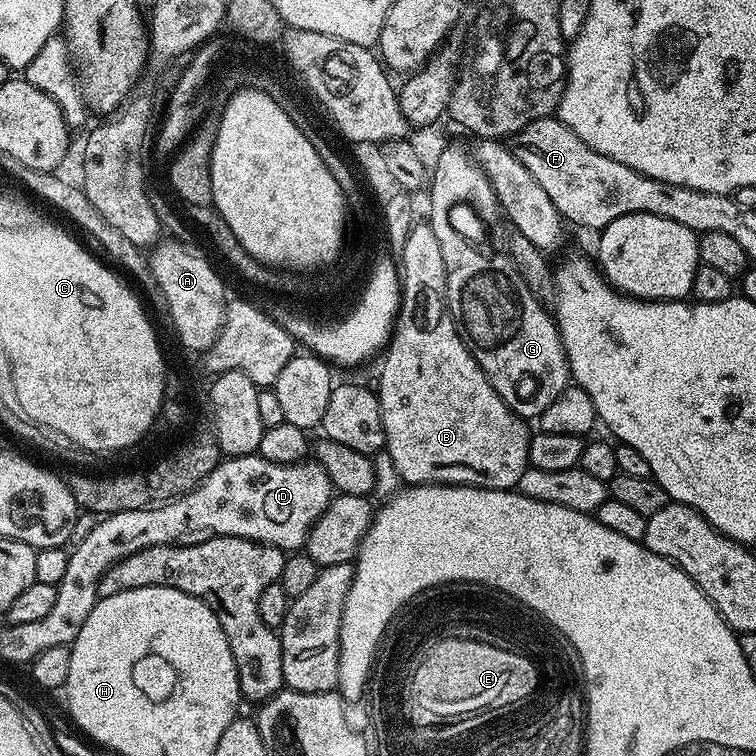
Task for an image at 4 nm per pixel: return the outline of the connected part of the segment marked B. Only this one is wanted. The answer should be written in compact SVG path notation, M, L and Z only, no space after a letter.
M416 222L409 231L405 240L405 249L398 255L400 275L400 310L391 334L391 340L386 345L383 353L384 365L380 368L380 409L382 410L382 426L384 427L384 448L388 453L388 459L392 461L394 470L400 475L405 485L413 484L469 484L472 488L507 488L515 489L519 485L522 474L528 467L528 442L530 431L526 425L525 417L514 414L506 402L490 386L486 374L478 366L478 362L472 357L472 351L464 344L460 337L460 330L452 321L452 315L448 309L448 298L446 296L446 262L442 262L442 250L438 246L438 238L434 238L434 230L431 223Z

